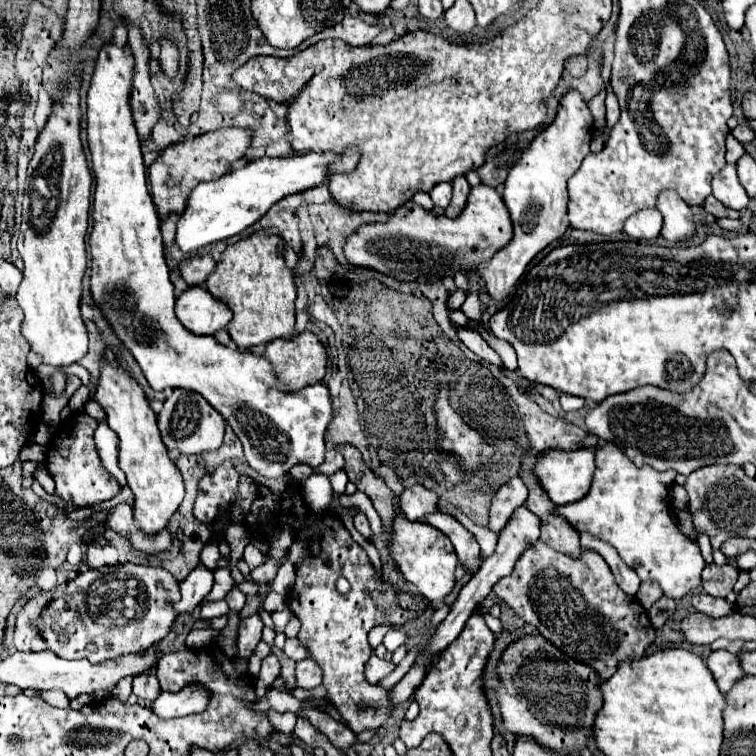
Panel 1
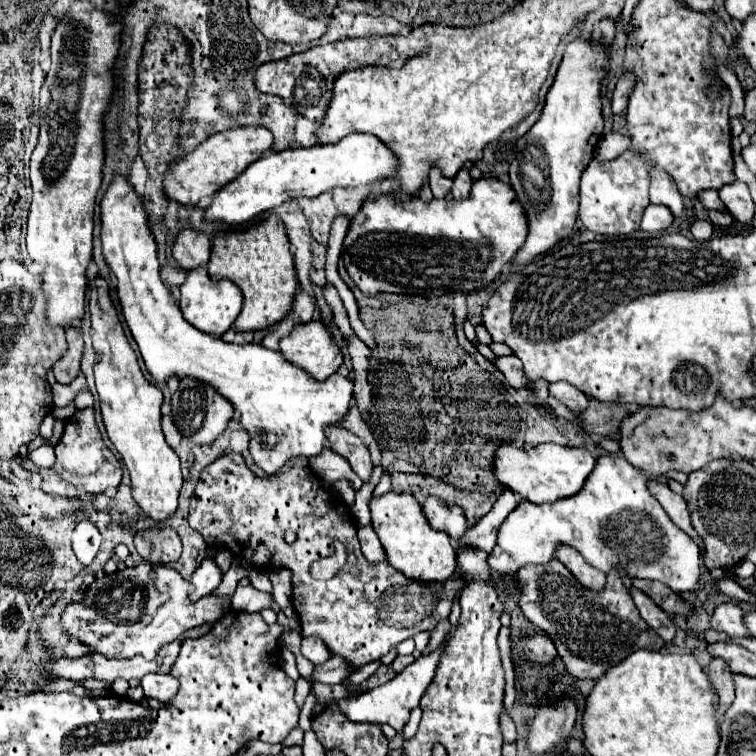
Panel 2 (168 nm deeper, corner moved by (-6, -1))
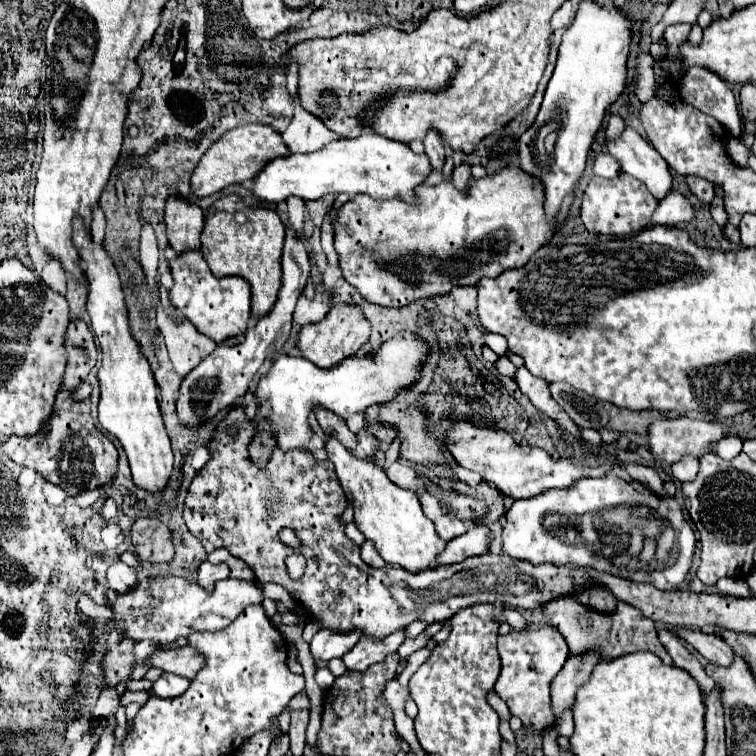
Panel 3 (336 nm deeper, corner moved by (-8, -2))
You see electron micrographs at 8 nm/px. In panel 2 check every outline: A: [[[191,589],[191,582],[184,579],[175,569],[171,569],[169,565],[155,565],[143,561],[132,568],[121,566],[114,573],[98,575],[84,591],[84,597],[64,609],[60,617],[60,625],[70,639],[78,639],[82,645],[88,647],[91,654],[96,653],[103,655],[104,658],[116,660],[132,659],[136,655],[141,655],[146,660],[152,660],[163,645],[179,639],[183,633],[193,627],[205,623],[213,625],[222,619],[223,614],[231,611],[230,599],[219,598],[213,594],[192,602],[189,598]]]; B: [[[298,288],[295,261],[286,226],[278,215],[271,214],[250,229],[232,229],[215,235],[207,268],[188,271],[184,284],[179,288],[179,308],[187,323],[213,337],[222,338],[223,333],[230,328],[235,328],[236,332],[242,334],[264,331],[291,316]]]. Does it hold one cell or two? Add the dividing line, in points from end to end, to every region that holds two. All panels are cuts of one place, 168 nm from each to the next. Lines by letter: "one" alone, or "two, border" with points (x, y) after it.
A: one
B: two, border (207, 268), (206, 272), (213, 281), (227, 279), (239, 289), (242, 306), (233, 327)

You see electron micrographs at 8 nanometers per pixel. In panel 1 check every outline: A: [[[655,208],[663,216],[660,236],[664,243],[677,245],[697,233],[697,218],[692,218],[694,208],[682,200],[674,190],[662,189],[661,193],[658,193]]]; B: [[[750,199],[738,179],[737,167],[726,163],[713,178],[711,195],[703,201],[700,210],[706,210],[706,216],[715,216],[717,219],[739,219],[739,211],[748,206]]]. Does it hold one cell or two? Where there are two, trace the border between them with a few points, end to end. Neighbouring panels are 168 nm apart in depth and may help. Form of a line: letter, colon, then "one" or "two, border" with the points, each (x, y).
A: one
B: two, border (711, 195), (724, 205), (738, 211)

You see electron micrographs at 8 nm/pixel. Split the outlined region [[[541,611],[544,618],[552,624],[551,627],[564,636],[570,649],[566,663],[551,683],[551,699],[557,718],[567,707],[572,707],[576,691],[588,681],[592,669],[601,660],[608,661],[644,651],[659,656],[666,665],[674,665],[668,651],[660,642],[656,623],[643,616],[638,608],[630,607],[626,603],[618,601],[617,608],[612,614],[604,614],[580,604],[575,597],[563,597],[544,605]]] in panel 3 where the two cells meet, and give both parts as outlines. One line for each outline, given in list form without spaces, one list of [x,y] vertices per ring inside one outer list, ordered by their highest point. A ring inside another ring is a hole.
[[[563,597],[544,605],[541,611],[544,618],[552,624],[551,627],[564,636],[572,654],[596,650],[601,654],[601,660],[608,661],[644,651],[659,656],[666,665],[674,665],[668,651],[660,642],[656,623],[643,616],[638,608],[630,607],[626,603],[618,601],[617,608],[612,614],[604,614],[580,604],[575,597]]]
[[[596,650],[568,655],[566,663],[551,683],[551,699],[555,717],[561,716],[567,707],[572,707],[576,691],[588,681],[592,669],[600,661],[601,654]]]

